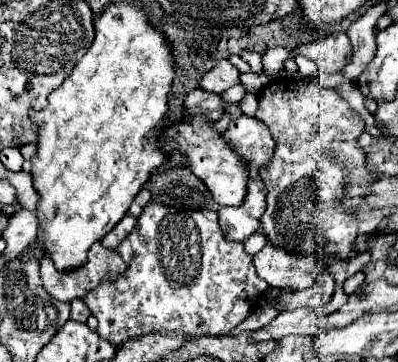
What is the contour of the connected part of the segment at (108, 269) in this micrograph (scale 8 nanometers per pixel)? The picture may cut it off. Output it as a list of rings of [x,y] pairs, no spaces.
[[[94,243],[90,247],[86,265],[70,273],[58,273],[48,259],[44,259],[40,265],[44,289],[50,293],[50,297],[58,301],[72,301],[76,297],[84,297],[102,281],[116,281],[122,271],[122,257],[116,251],[104,249],[100,243]]]

